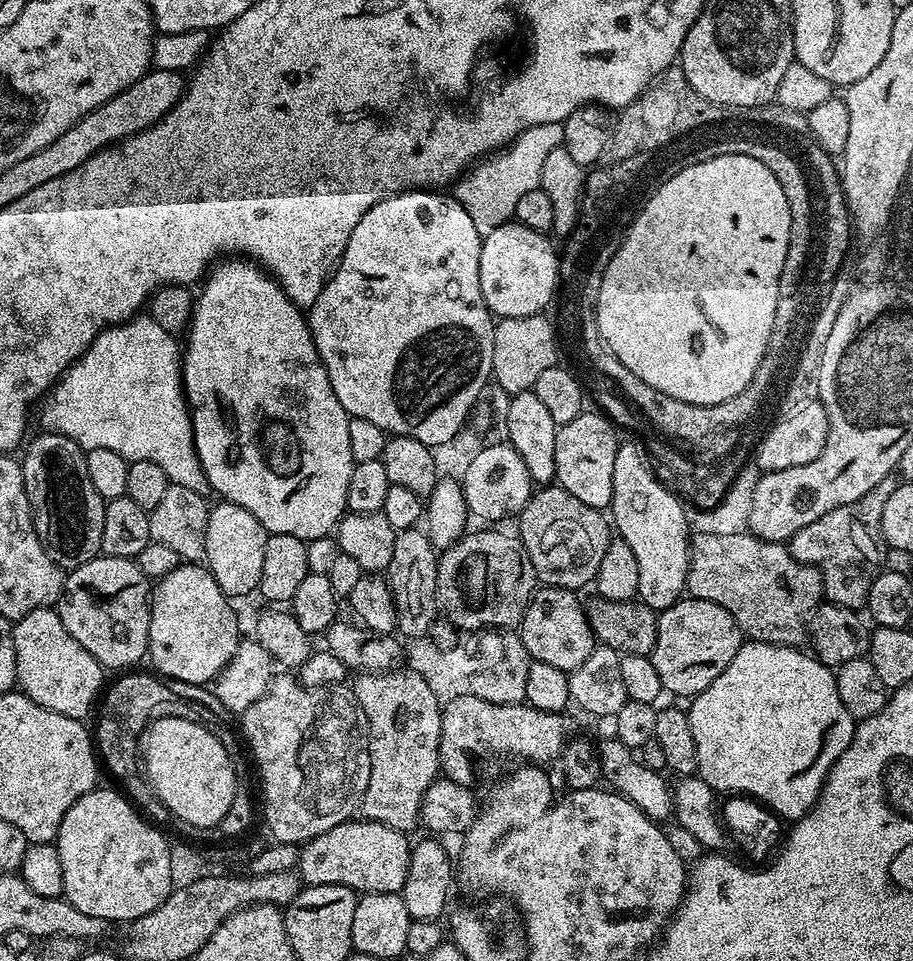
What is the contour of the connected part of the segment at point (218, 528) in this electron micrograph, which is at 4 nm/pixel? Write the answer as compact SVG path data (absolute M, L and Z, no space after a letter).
M216 502L211 505L206 522L206 550L204 560L218 586L230 598L248 596L255 593L262 578L262 557L266 554L266 542L269 533L250 514L250 510L242 510L242 506L227 502Z

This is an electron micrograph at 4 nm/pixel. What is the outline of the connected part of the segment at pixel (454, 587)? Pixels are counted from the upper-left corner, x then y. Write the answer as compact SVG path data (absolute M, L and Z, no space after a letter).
M468 530L438 556L438 608L456 630L515 629L537 587L534 566L515 535Z

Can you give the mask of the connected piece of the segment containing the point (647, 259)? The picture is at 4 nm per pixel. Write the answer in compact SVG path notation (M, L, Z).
M730 156L728 160L704 161L701 168L688 168L684 176L670 178L669 184L654 194L644 216L640 216L638 223L628 232L629 237L622 242L622 250L606 266L601 289L598 290L597 322L604 344L615 354L618 362L630 370L630 374L638 374L646 386L654 386L654 390L660 390L662 394L672 392L672 396L684 396L687 402L697 404L702 400L725 400L724 396L740 392L740 388L744 388L744 380L752 376L752 368L758 368L766 354L775 308L779 302L779 278L786 262L786 246L790 242L790 206L786 206L786 194L782 194L778 178L774 178L774 174L770 174L770 170L766 170L758 158L743 160Z

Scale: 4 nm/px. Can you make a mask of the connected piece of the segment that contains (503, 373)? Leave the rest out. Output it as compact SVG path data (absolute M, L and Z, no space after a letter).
M547 315L523 316L522 318L500 318L495 321L494 362L492 380L502 386L511 397L519 392L535 389L540 375L557 367L556 337L558 332Z

